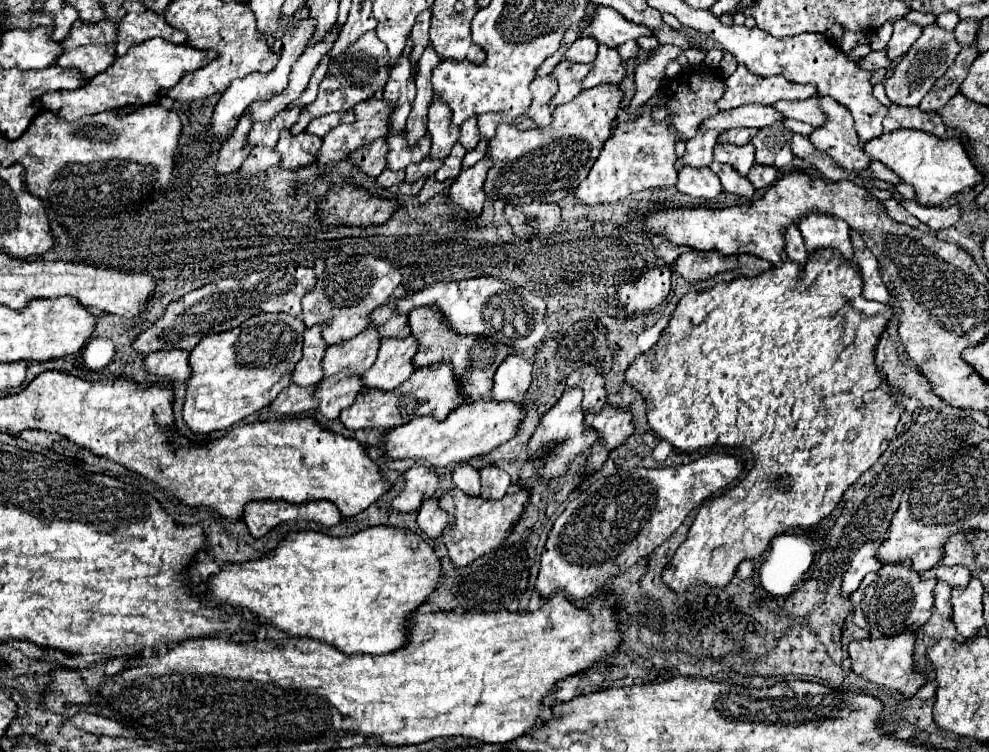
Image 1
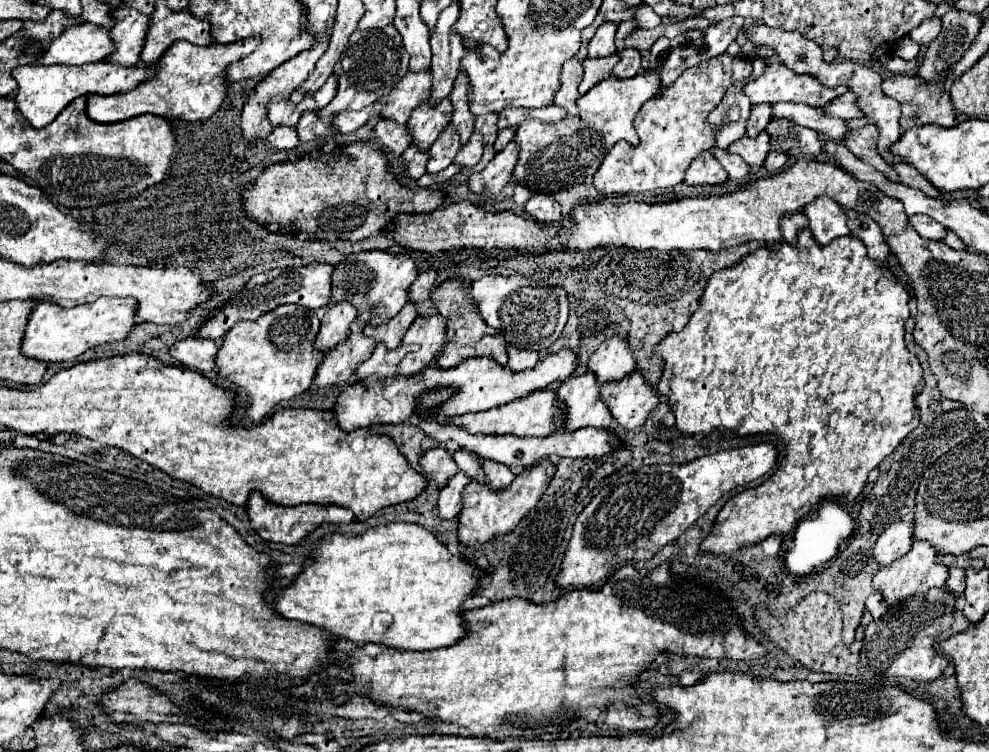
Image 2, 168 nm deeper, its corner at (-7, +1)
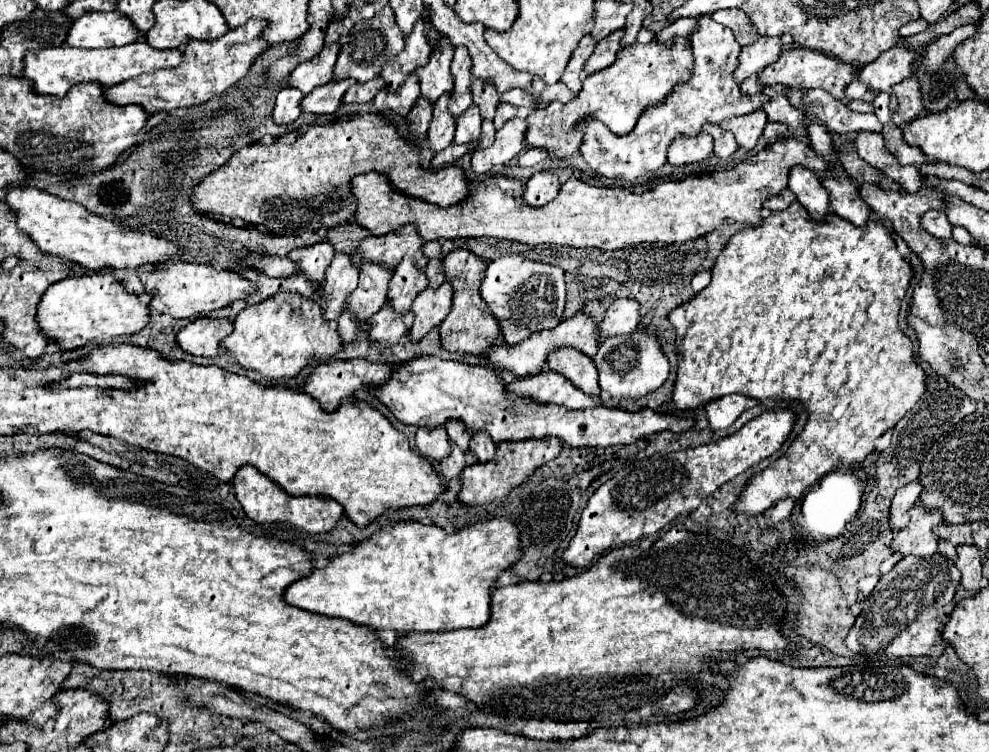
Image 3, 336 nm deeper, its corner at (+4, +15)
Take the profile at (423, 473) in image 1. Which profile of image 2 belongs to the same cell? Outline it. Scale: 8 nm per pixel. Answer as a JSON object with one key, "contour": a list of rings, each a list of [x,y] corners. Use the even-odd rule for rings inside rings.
{"contour":[[[440,447],[426,451],[420,459],[420,467],[422,467],[422,475],[432,479],[438,485],[438,489],[442,489],[448,483],[448,479],[458,473],[452,455]]]}

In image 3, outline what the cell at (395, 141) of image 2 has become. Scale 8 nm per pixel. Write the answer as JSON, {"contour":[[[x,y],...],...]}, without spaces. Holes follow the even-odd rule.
{"contour":[[[411,73],[405,83],[401,85],[401,89],[397,89],[397,93],[387,93],[387,89],[381,89],[375,97],[375,105],[377,107],[391,107],[397,115],[407,115],[411,105],[417,101],[419,97],[419,89],[417,89],[417,75]]]}

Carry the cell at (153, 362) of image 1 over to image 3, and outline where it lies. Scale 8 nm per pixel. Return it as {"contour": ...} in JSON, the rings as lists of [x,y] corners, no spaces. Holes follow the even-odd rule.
{"contour":[[[201,317],[183,327],[177,333],[179,347],[191,355],[199,357],[215,357],[223,353],[221,341],[233,331],[231,319],[209,319]]]}

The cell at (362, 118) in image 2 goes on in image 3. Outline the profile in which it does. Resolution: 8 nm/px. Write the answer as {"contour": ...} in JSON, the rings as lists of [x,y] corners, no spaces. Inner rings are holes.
{"contour":[[[377,75],[373,81],[367,81],[365,85],[351,85],[343,97],[343,103],[367,103],[373,101],[373,97],[377,95],[377,91],[385,85],[385,81],[381,81],[381,77]]]}

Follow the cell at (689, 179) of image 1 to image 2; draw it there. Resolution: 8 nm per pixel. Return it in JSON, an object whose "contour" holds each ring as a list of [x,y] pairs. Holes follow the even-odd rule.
{"contour":[[[710,151],[700,153],[690,167],[686,169],[686,183],[688,185],[720,185],[728,179],[726,171],[714,159]]]}

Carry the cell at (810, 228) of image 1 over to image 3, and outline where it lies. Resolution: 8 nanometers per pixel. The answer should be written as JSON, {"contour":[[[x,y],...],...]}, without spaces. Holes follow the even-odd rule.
{"contour":[[[795,165],[789,171],[789,189],[797,195],[797,201],[811,213],[815,221],[821,221],[829,213],[829,197],[813,171]]]}

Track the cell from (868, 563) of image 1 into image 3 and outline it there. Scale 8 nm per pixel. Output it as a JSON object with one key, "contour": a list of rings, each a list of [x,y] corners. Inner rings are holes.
{"contour":[[[913,481],[901,489],[897,489],[895,497],[893,497],[893,503],[891,503],[891,527],[895,529],[903,529],[907,523],[909,523],[909,509],[919,501],[919,495],[921,495],[921,481]]]}

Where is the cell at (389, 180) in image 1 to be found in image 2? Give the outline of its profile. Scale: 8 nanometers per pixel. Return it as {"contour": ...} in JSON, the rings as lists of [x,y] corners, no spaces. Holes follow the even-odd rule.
{"contour":[[[408,147],[404,153],[402,153],[402,159],[404,159],[404,165],[402,165],[402,171],[406,177],[412,177],[412,179],[420,179],[424,173],[426,173],[426,157],[428,153],[422,153],[422,151],[414,151],[414,147]]]}

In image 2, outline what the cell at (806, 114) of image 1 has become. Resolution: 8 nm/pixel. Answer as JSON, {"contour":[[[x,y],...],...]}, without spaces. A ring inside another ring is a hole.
{"contour":[[[848,91],[836,99],[832,99],[832,103],[828,103],[828,107],[820,107],[826,115],[838,117],[838,119],[854,119],[854,117],[862,117],[862,111],[854,105],[854,95]]]}

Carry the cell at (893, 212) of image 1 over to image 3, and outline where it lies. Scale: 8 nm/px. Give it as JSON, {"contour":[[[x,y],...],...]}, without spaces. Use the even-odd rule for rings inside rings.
{"contour":[[[927,211],[927,213],[921,217],[921,227],[923,227],[927,233],[931,233],[933,237],[951,239],[953,225],[949,225],[949,219],[947,219],[941,211]]]}

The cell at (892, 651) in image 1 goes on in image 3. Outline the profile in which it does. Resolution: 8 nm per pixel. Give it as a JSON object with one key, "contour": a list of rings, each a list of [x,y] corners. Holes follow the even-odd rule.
{"contour":[[[933,553],[933,557],[903,557],[879,579],[873,593],[863,601],[863,611],[857,615],[855,625],[847,635],[847,647],[861,655],[943,655],[945,645],[941,627],[947,621],[945,605],[953,601],[959,581],[959,569],[941,553]]]}

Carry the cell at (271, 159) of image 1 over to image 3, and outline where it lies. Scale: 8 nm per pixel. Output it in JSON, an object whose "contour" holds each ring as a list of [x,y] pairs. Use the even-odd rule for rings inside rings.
{"contour":[[[283,87],[277,93],[277,103],[273,109],[273,119],[277,125],[291,123],[301,115],[301,97],[305,95],[295,87]]]}

